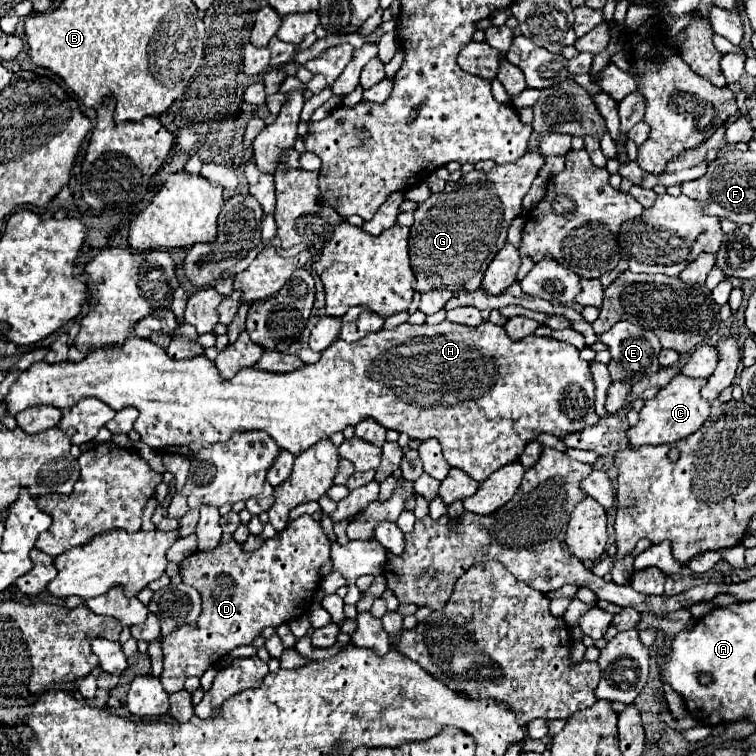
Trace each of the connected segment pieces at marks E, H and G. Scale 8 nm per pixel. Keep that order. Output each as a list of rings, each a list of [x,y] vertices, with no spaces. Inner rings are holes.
[[[617,322],[611,330],[607,330],[601,336],[601,342],[607,346],[607,350],[611,352],[611,362],[609,362],[609,374],[611,374],[611,382],[625,382],[627,386],[645,380],[649,376],[653,376],[655,372],[659,372],[659,338],[651,332],[651,330],[643,330],[637,328],[631,322]]]
[[[443,320],[441,324],[429,326],[429,324],[399,324],[391,330],[379,330],[379,332],[371,332],[369,336],[365,336],[363,340],[357,342],[345,342],[341,338],[337,338],[329,348],[325,348],[321,352],[321,360],[315,364],[305,364],[293,372],[285,372],[285,374],[277,374],[277,372],[267,372],[267,370],[257,370],[257,368],[243,368],[239,370],[231,380],[223,380],[215,368],[215,364],[211,360],[207,360],[203,354],[195,356],[195,358],[185,358],[185,360],[175,360],[171,358],[159,344],[153,344],[151,340],[143,340],[135,334],[129,334],[127,340],[121,346],[109,346],[109,348],[99,348],[89,352],[81,362],[37,362],[33,364],[29,370],[21,372],[19,380],[11,386],[9,394],[5,396],[9,414],[15,416],[17,412],[29,408],[29,406],[37,406],[37,404],[51,404],[57,406],[61,410],[69,410],[71,406],[75,406],[79,400],[87,398],[87,396],[97,396],[103,402],[107,402],[115,411],[119,411],[125,406],[135,406],[139,410],[139,418],[133,424],[133,430],[139,432],[141,440],[151,446],[153,450],[161,452],[161,454],[181,454],[187,458],[193,458],[195,452],[199,452],[201,446],[207,444],[215,444],[215,442],[223,442],[229,440],[231,432],[235,430],[265,430],[281,448],[289,450],[291,454],[301,454],[307,448],[311,448],[313,444],[317,444],[323,438],[329,438],[333,432],[343,432],[345,426],[349,424],[357,424],[363,418],[373,418],[377,420],[381,426],[385,428],[393,428],[397,432],[405,432],[409,438],[417,438],[417,440],[425,440],[425,438],[437,438],[443,446],[443,456],[445,460],[455,466],[461,468],[463,472],[467,472],[471,478],[475,478],[477,482],[483,482],[485,478],[489,478],[489,474],[493,474],[495,470],[499,470],[501,466],[517,460],[517,456],[523,452],[523,446],[529,440],[535,440],[537,434],[541,432],[549,432],[555,436],[561,434],[571,434],[571,432],[581,432],[587,426],[595,426],[599,422],[599,416],[593,408],[595,404],[595,388],[593,388],[593,380],[589,374],[589,364],[579,360],[579,350],[575,350],[571,344],[563,344],[551,336],[525,336],[523,340],[511,340],[505,332],[503,326],[491,324],[491,322],[483,322],[479,326],[465,326],[465,324],[453,324],[449,320]]]
[[[529,150],[517,162],[495,166],[491,172],[469,172],[461,176],[457,182],[447,182],[445,190],[431,194],[429,200],[419,204],[415,210],[415,224],[411,226],[409,236],[409,256],[411,268],[415,274],[415,290],[427,292],[435,288],[451,288],[457,292],[459,288],[475,290],[481,286],[483,272],[487,270],[489,262],[495,258],[495,252],[503,248],[507,242],[507,228],[515,216],[521,214],[521,200],[529,192],[537,172],[545,164],[545,156],[539,150]]]

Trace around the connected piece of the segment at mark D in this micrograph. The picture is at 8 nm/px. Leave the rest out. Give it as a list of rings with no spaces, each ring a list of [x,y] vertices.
[[[309,514],[293,520],[277,540],[265,540],[255,552],[245,552],[243,544],[221,542],[211,552],[195,552],[181,562],[181,578],[197,588],[203,610],[197,622],[187,624],[163,638],[163,688],[173,694],[183,690],[187,676],[203,672],[221,660],[229,650],[247,646],[265,626],[281,626],[309,612],[321,582],[321,566],[331,560],[331,542],[319,522]]]

